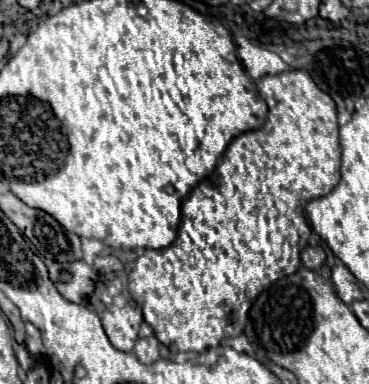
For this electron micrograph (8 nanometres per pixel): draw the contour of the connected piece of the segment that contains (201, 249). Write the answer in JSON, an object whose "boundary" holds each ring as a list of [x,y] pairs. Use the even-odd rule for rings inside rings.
{"boundary":[[[305,69],[265,75],[257,81],[257,91],[269,105],[265,125],[241,133],[227,145],[213,173],[183,199],[177,239],[165,249],[147,249],[129,273],[129,291],[141,305],[143,319],[155,329],[155,337],[173,353],[219,347],[223,337],[243,333],[255,297],[279,277],[295,273],[301,265],[300,253],[308,245],[312,232],[303,207],[307,201],[331,193],[341,179],[337,107],[315,85],[311,75]]]}

